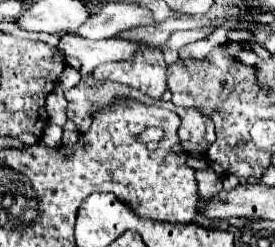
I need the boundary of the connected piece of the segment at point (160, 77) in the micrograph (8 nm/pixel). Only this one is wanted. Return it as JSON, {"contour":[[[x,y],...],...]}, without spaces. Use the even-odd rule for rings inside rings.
{"contour":[[[146,50],[130,62],[110,62],[98,66],[92,72],[96,82],[120,82],[128,84],[146,96],[160,100],[166,92],[166,62],[160,50]]]}

